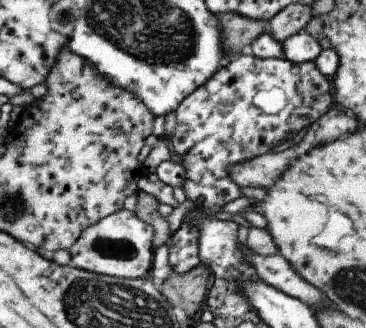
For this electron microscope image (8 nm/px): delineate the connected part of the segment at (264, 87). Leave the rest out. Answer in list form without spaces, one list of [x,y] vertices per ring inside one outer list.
[[[239,54],[224,63],[203,85],[194,89],[175,110],[177,126],[170,143],[171,149],[180,157],[184,167],[185,181],[182,181],[186,199],[193,201],[196,209],[186,214],[191,222],[181,222],[174,234],[166,241],[169,249],[169,267],[173,272],[184,274],[197,267],[199,257],[200,222],[223,211],[223,205],[242,197],[242,189],[233,181],[230,172],[237,164],[252,160],[267,153],[276,145],[294,136],[303,134],[331,108],[333,87],[330,81],[317,69],[315,62],[293,63],[287,58],[258,58]]]

